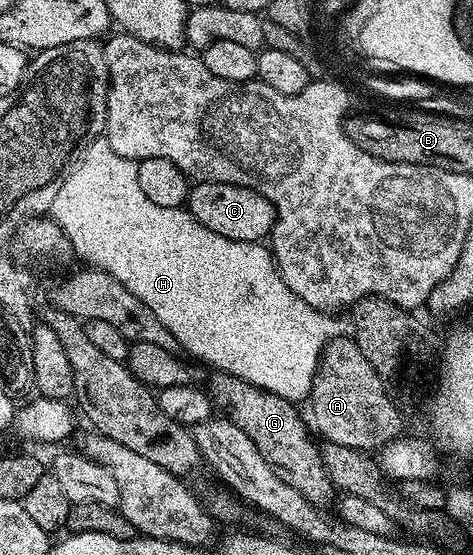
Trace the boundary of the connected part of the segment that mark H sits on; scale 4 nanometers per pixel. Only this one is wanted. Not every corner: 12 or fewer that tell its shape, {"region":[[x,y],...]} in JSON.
{"region":[[106,137],[49,211],[193,357],[308,399],[336,317]]}

